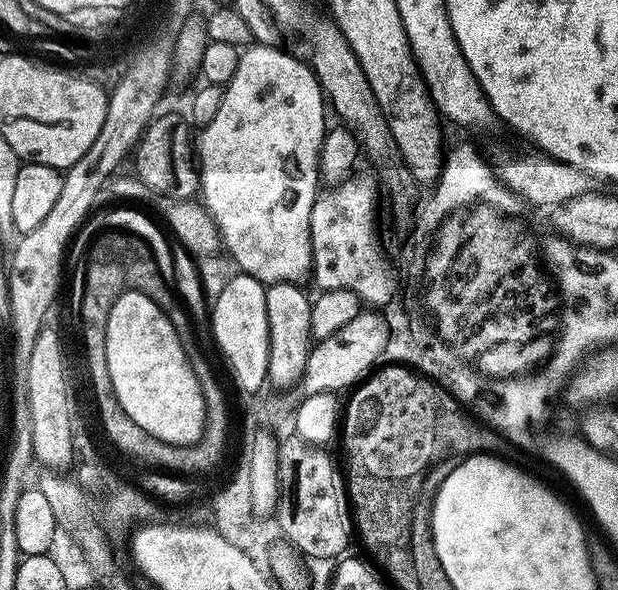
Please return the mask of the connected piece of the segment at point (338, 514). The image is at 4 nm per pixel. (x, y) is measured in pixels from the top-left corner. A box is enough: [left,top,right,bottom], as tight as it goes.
[284,449,353,562]

